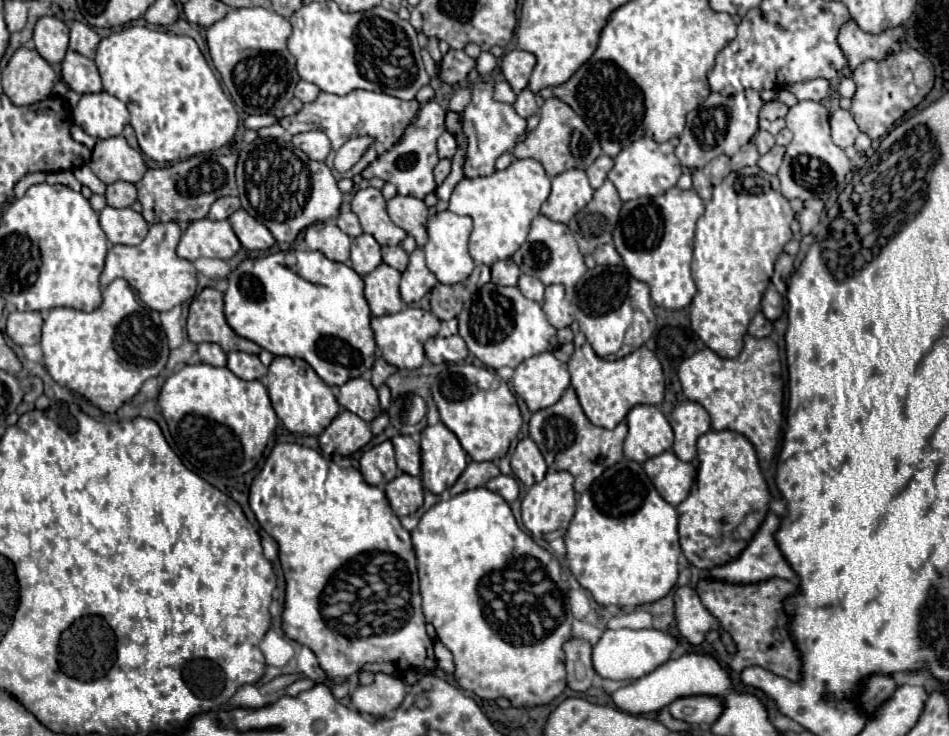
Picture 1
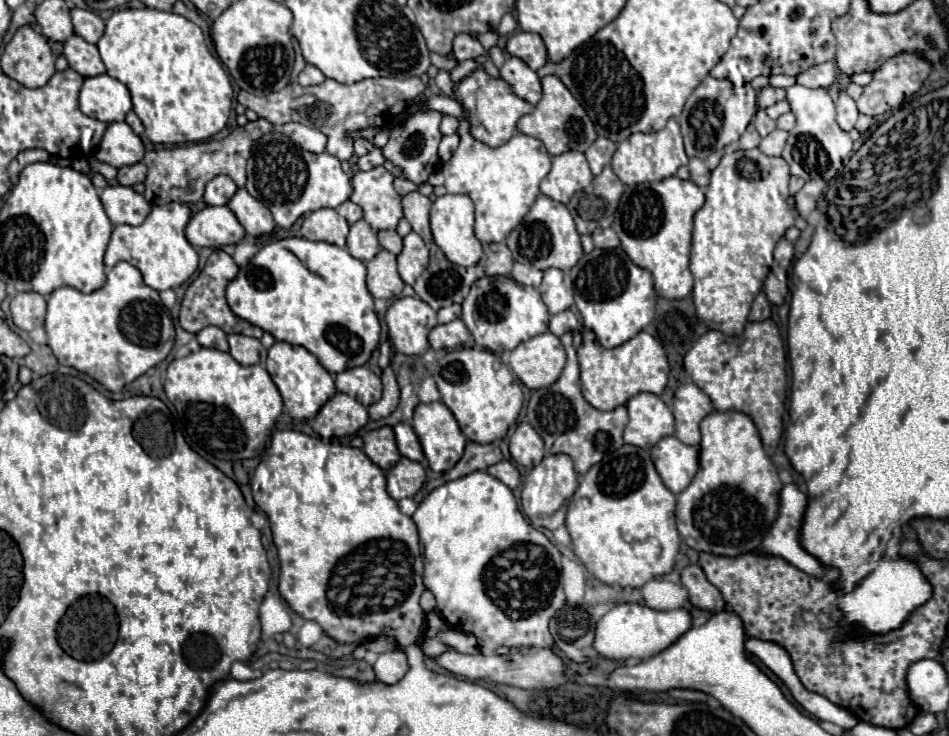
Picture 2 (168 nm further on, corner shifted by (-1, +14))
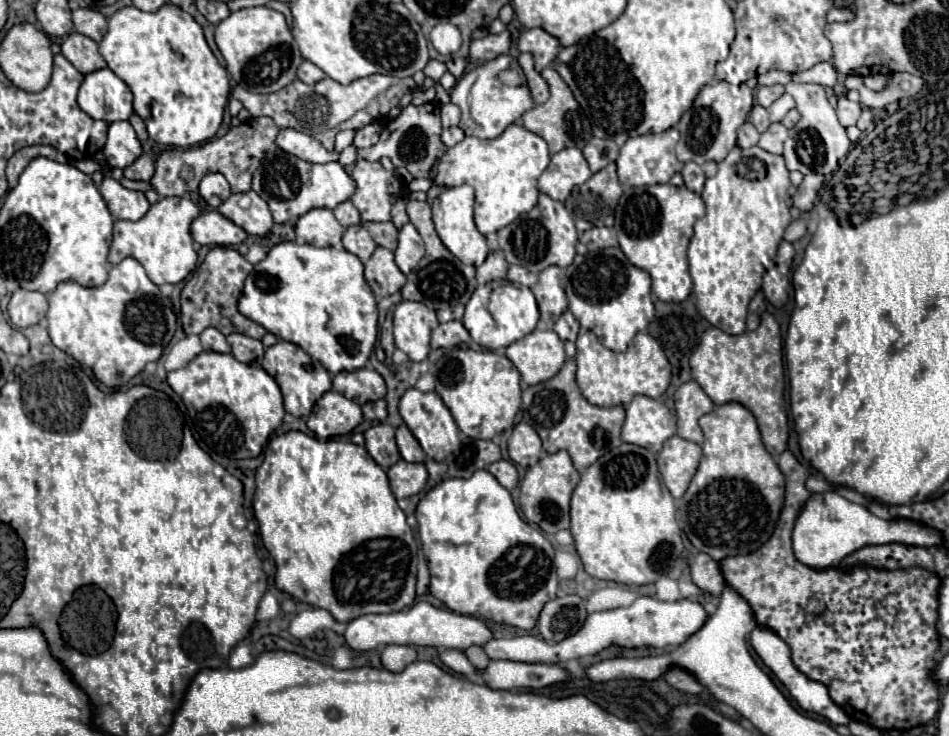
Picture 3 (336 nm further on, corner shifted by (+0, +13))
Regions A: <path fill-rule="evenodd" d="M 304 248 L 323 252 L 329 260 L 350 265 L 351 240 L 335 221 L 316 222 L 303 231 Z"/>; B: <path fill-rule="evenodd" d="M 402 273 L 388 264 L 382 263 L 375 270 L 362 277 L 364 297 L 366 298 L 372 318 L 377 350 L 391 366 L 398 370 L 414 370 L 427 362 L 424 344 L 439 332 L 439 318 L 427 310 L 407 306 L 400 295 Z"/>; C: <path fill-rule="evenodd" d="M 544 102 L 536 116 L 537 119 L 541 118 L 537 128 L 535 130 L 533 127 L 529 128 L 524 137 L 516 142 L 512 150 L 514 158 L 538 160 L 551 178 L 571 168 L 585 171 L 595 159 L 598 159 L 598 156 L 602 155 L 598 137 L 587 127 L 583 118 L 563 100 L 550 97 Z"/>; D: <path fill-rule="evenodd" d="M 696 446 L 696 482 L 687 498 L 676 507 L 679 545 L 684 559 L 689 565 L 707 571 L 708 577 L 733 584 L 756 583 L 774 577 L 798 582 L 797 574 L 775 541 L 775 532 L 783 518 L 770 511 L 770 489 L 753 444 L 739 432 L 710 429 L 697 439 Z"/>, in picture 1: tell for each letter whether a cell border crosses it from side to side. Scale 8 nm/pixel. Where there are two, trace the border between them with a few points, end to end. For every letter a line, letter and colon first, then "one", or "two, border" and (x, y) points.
A: one
B: two, border (406, 306), (393, 313), (372, 316)
C: one
D: two, border (770, 511), (748, 544), (734, 559), (713, 567), (707, 572)

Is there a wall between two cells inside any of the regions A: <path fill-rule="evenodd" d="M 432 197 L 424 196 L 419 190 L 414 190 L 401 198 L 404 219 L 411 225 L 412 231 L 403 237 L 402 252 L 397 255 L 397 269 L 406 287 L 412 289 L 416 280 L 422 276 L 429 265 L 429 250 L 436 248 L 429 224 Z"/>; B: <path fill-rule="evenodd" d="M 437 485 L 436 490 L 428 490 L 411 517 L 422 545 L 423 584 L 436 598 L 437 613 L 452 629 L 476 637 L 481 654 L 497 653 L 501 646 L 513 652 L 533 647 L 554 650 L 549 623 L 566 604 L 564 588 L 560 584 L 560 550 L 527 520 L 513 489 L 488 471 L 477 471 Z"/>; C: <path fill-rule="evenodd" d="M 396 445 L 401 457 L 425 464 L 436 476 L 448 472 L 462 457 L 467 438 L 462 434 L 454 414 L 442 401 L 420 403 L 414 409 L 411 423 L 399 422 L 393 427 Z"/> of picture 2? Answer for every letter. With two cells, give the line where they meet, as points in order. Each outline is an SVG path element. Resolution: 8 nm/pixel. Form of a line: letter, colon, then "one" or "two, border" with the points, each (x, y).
A: two, border (412, 231), (419, 235), (429, 249)
B: one
C: two, border (411, 423), (411, 427), (421, 445), (426, 464)

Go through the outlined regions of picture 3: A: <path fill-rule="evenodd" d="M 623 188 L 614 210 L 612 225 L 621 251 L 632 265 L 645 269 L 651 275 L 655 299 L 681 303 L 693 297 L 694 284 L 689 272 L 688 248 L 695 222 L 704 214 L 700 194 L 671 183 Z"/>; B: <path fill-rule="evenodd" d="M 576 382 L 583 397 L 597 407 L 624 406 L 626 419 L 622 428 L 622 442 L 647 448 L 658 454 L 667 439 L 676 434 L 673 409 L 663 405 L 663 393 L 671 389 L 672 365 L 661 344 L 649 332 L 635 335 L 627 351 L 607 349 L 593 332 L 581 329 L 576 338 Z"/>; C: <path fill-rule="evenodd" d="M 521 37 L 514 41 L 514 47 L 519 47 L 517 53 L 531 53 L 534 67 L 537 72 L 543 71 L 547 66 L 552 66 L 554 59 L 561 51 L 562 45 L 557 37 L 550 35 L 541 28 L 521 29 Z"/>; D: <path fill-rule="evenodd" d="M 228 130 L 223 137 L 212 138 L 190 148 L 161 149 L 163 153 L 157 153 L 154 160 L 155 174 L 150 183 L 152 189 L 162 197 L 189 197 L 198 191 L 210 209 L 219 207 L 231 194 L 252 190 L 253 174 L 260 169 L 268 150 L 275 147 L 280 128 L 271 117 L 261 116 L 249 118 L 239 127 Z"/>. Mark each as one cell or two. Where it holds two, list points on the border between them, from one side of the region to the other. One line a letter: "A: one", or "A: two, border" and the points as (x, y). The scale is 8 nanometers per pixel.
A: one
B: two, border (662, 399), (656, 399), (645, 394), (637, 394), (624, 406)
C: one
D: two, border (198, 190), (198, 182), (208, 172), (218, 171), (228, 182), (232, 193)

